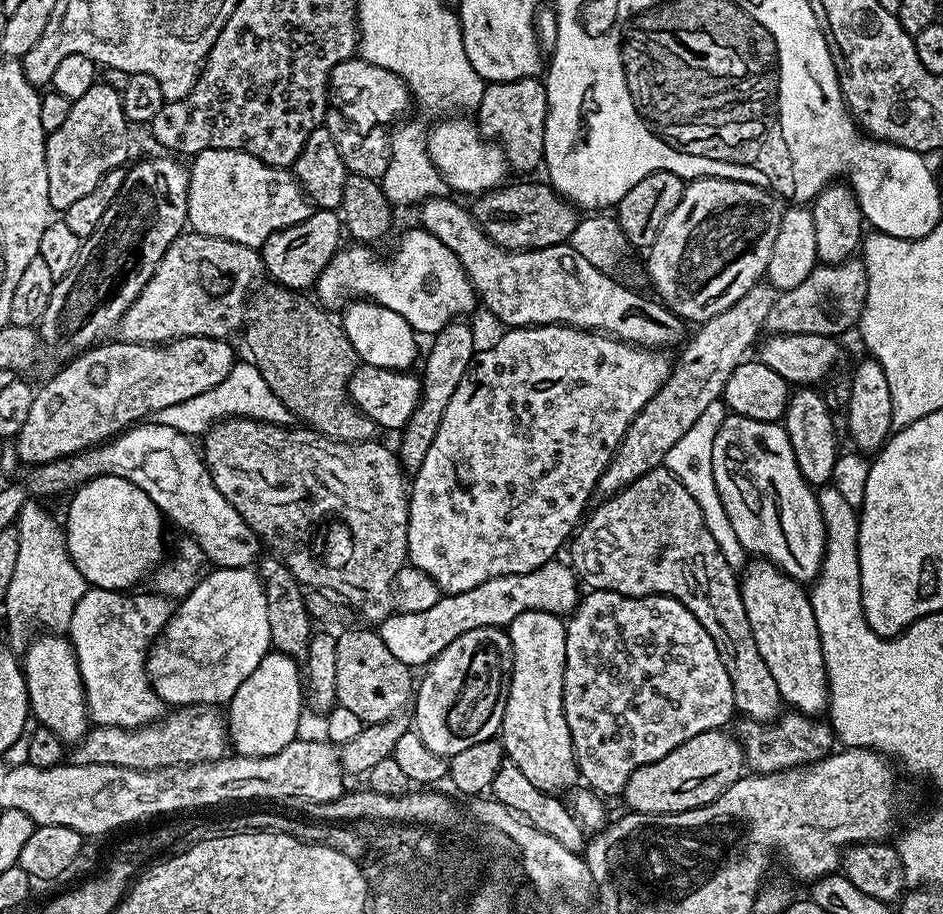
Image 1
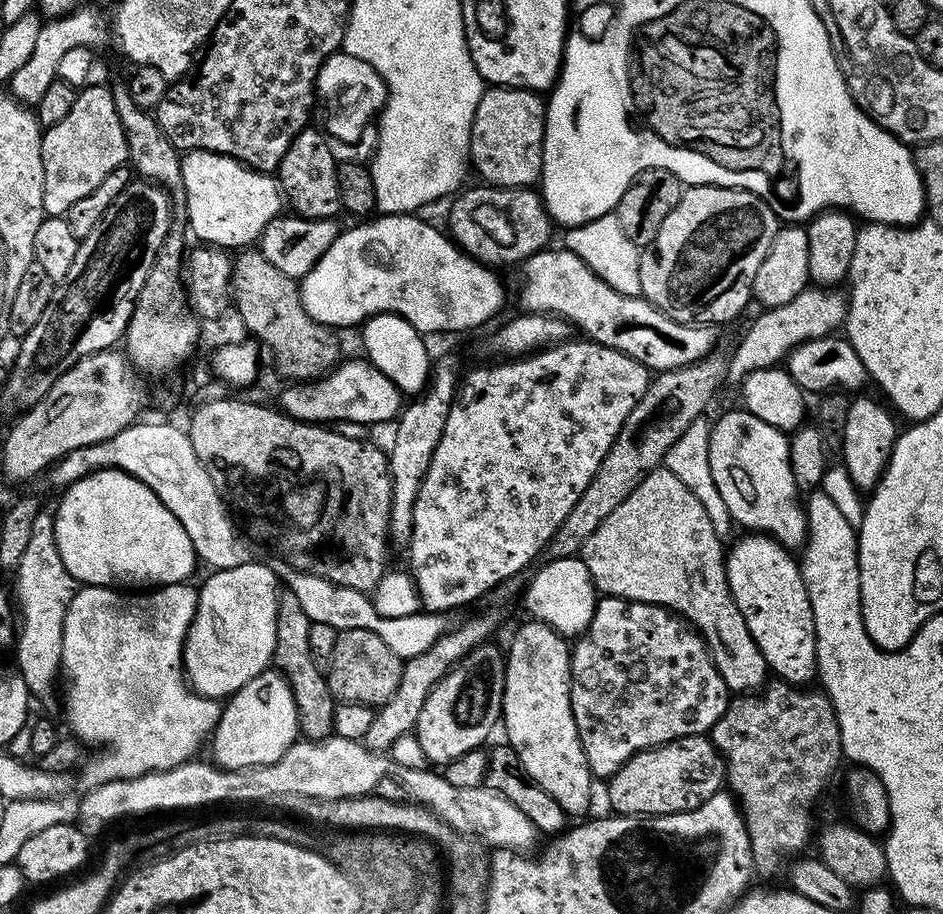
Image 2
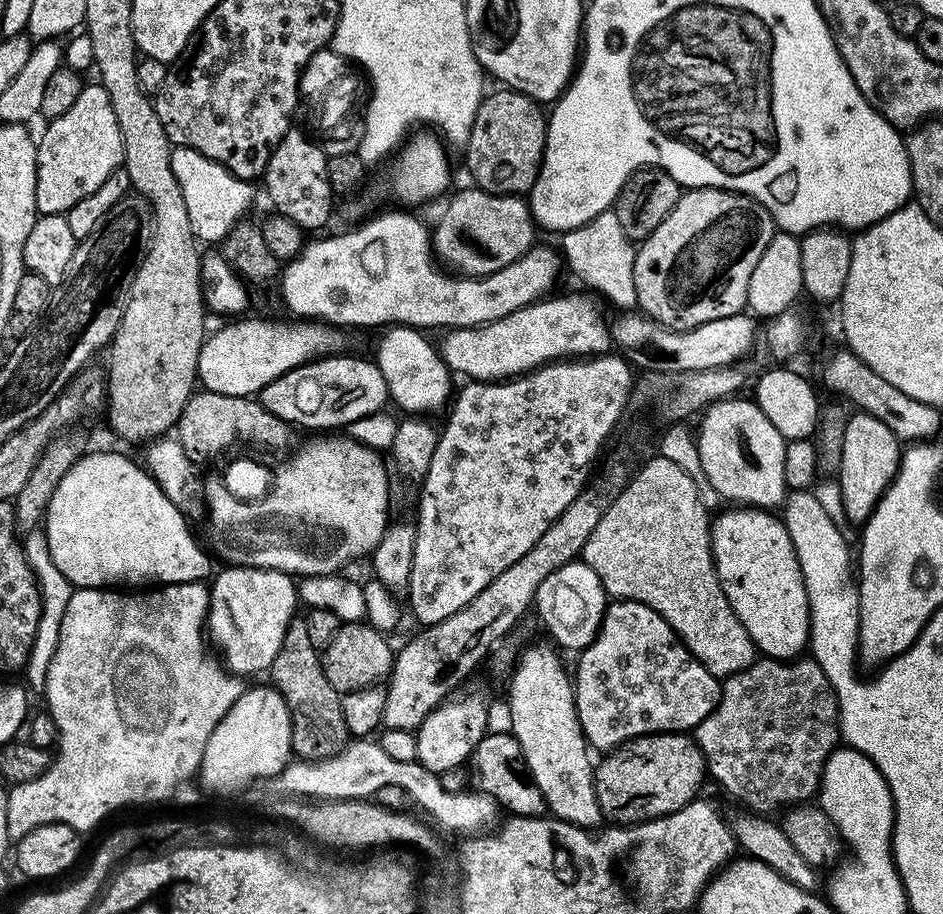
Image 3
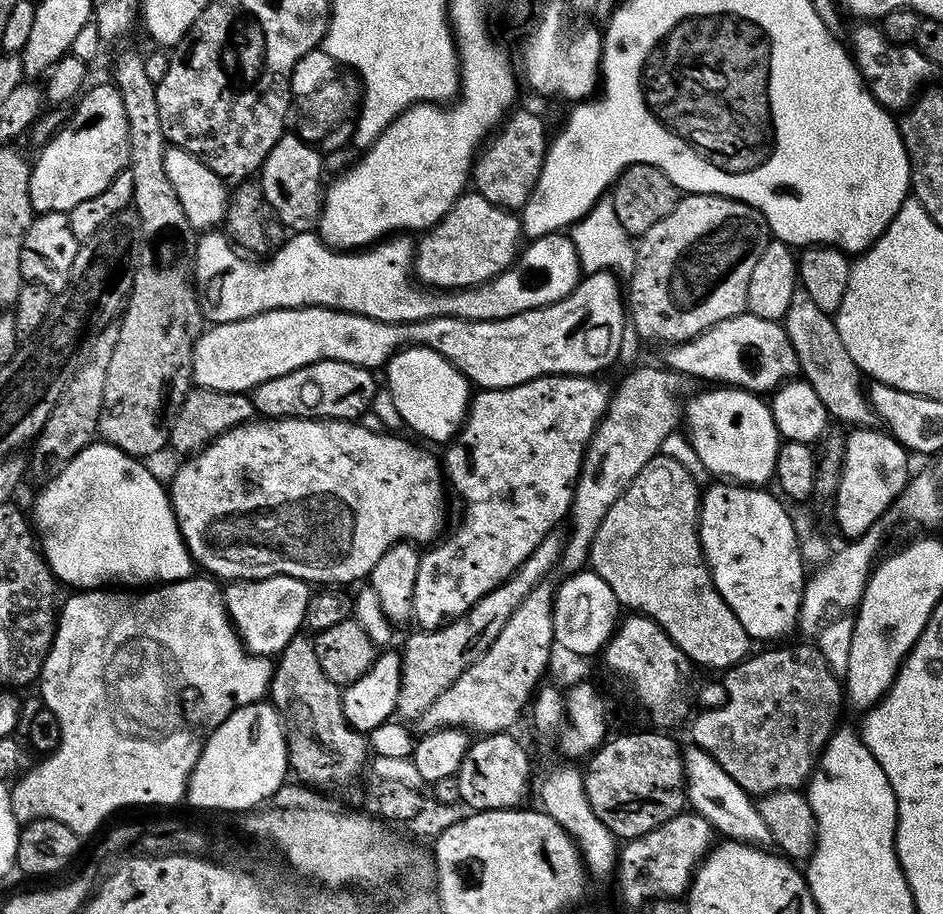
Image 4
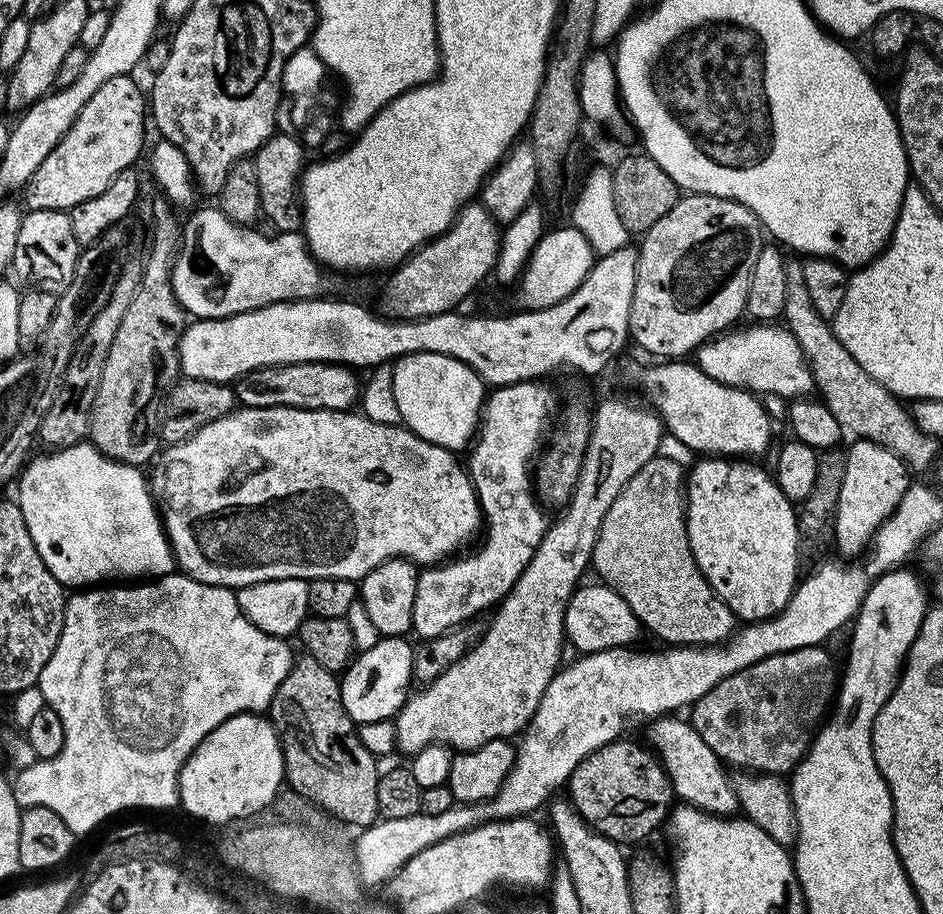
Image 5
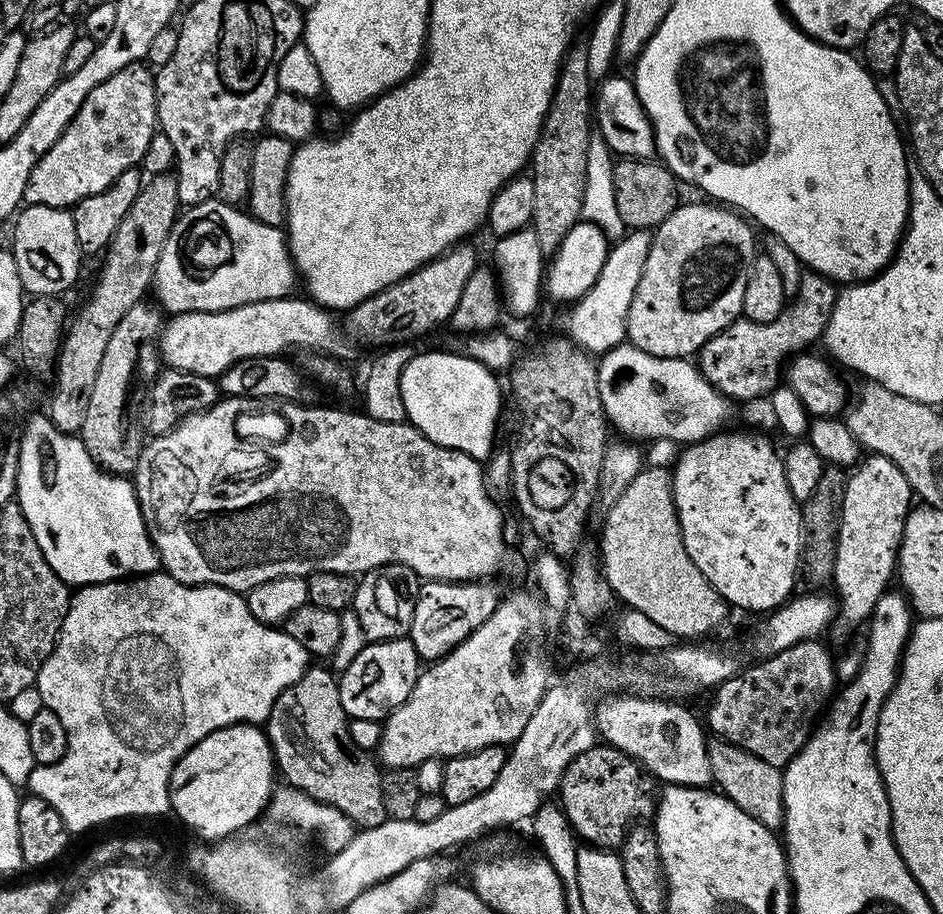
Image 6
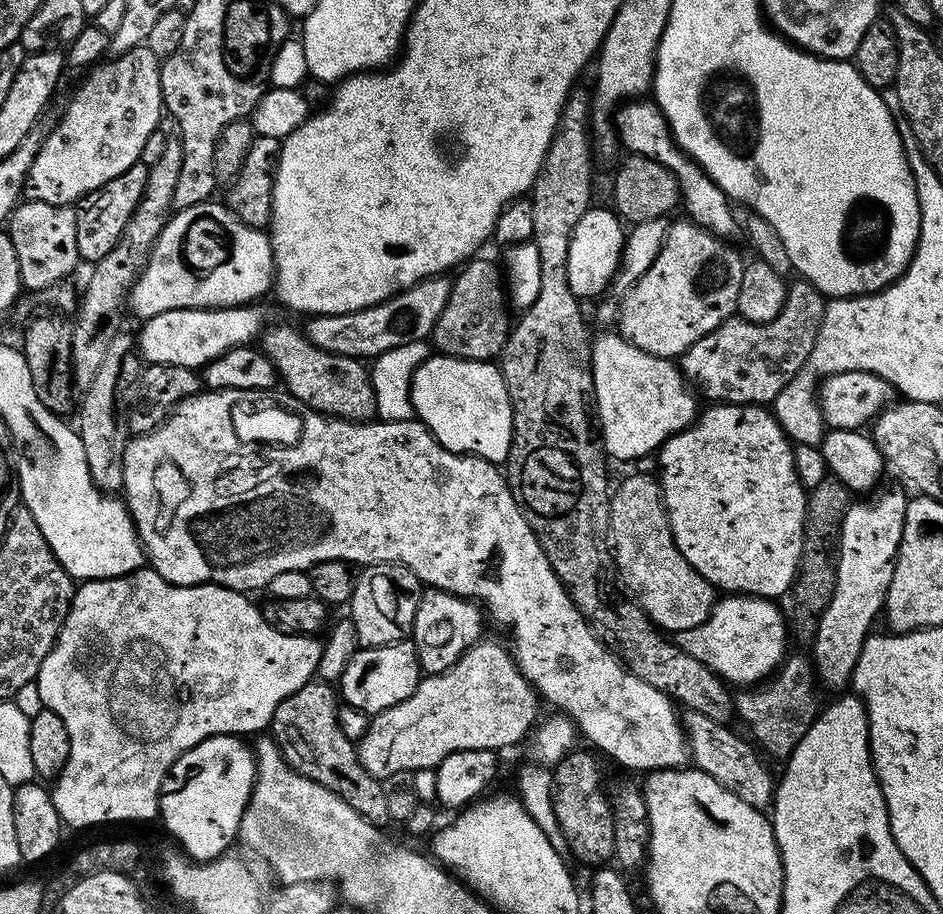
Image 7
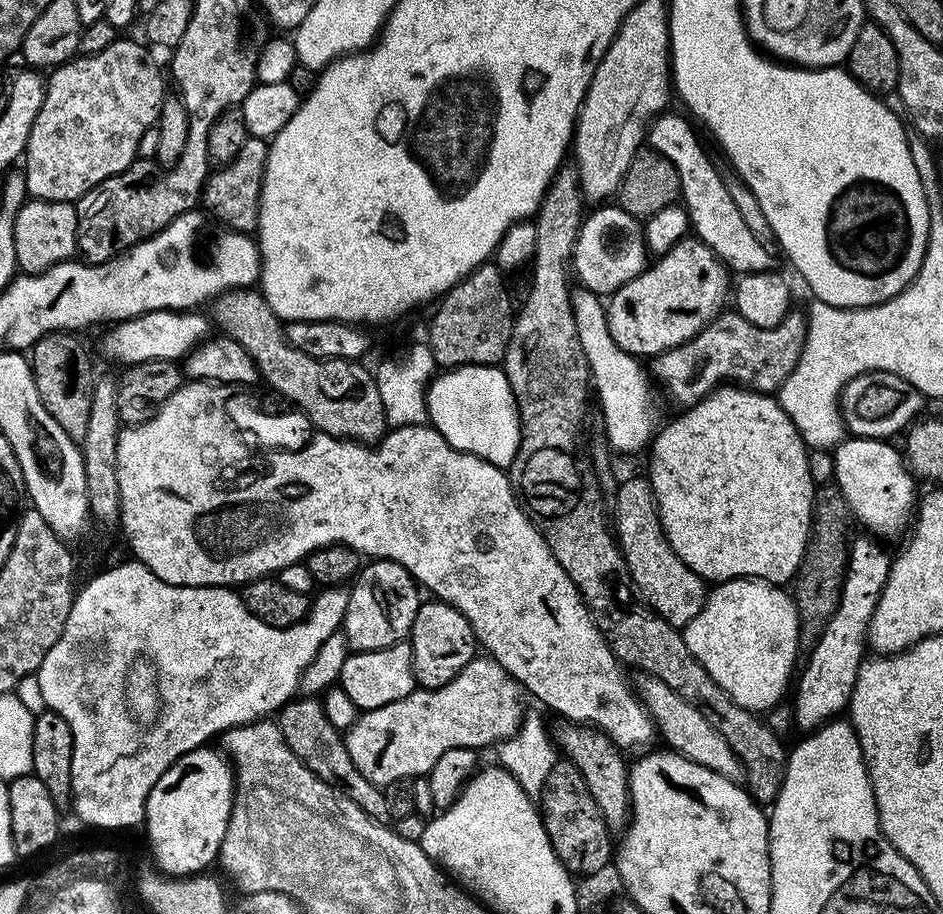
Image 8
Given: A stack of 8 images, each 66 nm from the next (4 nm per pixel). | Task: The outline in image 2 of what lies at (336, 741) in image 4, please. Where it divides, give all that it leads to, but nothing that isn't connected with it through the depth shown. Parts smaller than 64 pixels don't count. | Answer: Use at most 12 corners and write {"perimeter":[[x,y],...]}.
{"perimeter":[[281,591],[272,664],[307,739],[333,735],[338,704],[310,650],[312,624]]}

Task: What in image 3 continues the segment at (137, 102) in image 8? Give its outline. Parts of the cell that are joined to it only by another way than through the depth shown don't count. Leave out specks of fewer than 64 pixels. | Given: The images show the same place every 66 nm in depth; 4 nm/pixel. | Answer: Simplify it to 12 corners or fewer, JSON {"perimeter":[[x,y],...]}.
{"perimeter":[[85,83],[36,146],[36,211],[63,216],[124,162],[110,94]]}

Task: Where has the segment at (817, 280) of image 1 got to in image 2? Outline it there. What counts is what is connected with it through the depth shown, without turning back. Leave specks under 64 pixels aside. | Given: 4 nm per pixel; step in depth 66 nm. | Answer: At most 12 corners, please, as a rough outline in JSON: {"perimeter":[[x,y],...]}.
{"perimeter":[[809,286],[752,320],[726,364],[739,385],[848,316],[839,287]]}

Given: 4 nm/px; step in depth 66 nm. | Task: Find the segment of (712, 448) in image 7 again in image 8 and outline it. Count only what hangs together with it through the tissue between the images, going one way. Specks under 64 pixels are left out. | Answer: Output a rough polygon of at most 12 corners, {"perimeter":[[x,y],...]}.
{"perimeter":[[721,386],[650,444],[666,538],[705,582],[787,585],[809,447]]}

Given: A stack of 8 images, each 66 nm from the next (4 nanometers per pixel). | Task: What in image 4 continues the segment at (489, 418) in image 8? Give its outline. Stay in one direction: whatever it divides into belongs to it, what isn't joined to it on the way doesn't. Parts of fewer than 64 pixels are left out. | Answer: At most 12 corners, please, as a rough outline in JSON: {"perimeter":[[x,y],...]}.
{"perimeter":[[401,348],[386,389],[403,420],[448,442],[470,381],[442,354]]}

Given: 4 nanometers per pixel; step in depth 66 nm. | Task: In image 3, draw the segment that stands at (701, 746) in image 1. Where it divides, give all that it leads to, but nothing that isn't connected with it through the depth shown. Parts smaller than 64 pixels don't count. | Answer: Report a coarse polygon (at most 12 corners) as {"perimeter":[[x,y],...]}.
{"perimeter":[[659,732],[594,768],[601,817],[669,816],[701,795],[691,735]]}

